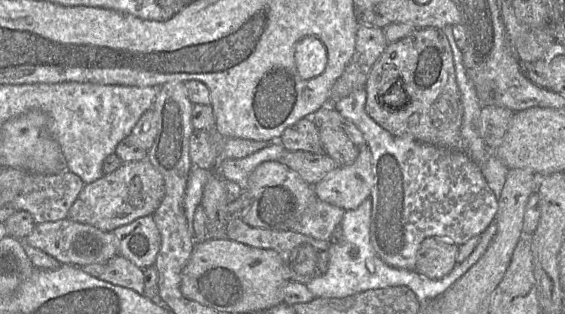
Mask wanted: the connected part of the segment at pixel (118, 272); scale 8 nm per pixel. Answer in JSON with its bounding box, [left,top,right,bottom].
[99,255,144,296]

